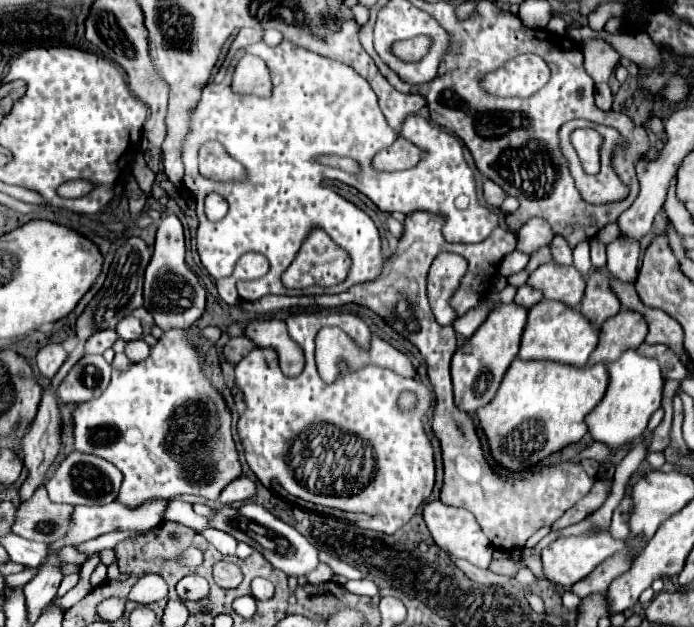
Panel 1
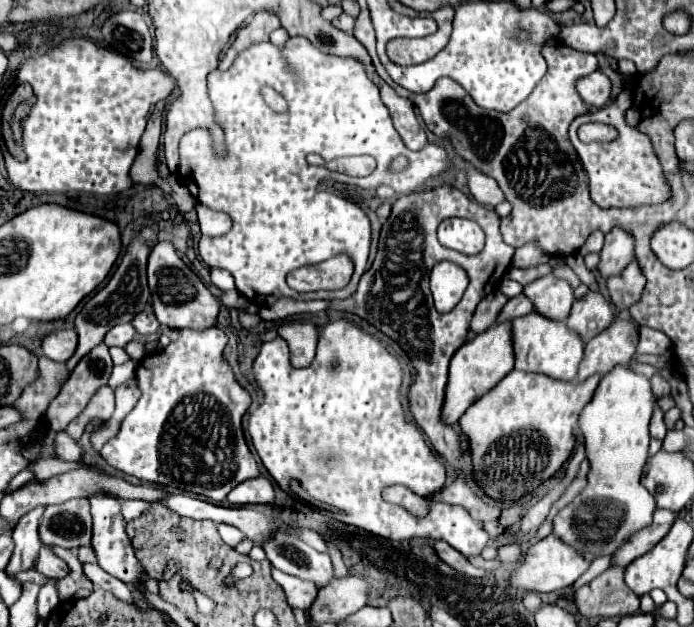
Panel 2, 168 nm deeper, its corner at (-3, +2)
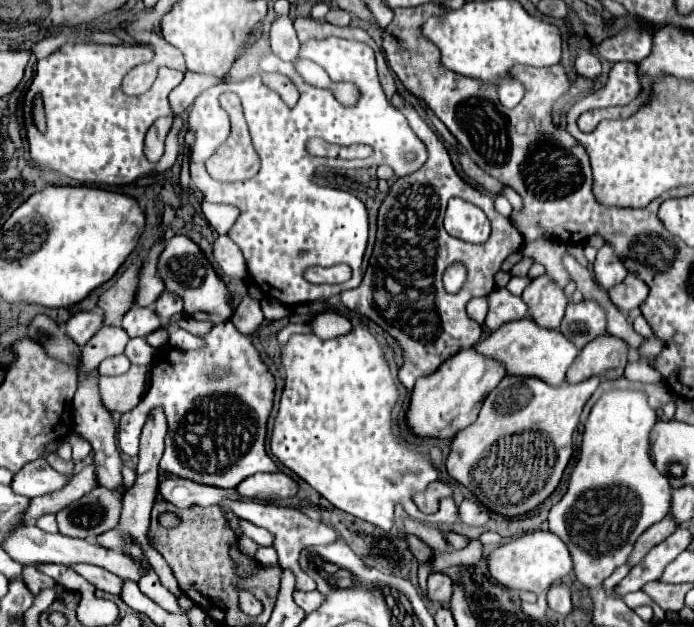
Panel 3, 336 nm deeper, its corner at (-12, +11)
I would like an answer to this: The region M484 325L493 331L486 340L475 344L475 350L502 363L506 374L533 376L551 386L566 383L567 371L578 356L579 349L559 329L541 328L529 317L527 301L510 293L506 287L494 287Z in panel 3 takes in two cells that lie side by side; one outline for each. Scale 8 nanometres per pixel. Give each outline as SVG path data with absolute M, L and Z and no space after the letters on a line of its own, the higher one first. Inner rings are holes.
M494 287L489 299L489 310L484 325L491 331L513 320L521 320L529 315L528 303L523 296L510 293L506 287Z
M529 315L500 326L486 340L476 343L475 350L500 361L506 368L507 375L533 376L548 382L551 386L561 386L566 383L567 371L579 351L562 331L541 328Z

